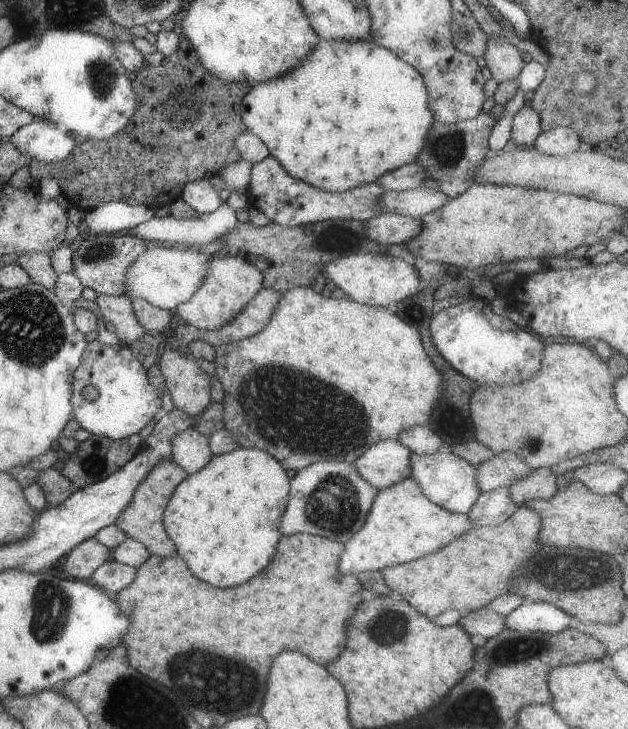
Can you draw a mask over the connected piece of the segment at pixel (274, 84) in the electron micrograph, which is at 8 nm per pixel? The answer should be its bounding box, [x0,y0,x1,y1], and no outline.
[240,38,435,193]

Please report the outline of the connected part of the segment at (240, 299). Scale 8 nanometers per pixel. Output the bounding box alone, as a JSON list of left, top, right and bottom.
[174,256,263,331]

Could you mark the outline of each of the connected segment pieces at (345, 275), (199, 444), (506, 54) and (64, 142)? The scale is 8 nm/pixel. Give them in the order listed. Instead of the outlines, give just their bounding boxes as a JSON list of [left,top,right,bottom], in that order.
[[325,253,419,307],[171,426,212,475],[482,36,524,83],[7,119,77,163]]

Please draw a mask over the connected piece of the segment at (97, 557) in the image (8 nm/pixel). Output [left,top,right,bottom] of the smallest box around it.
[63,536,111,580]

